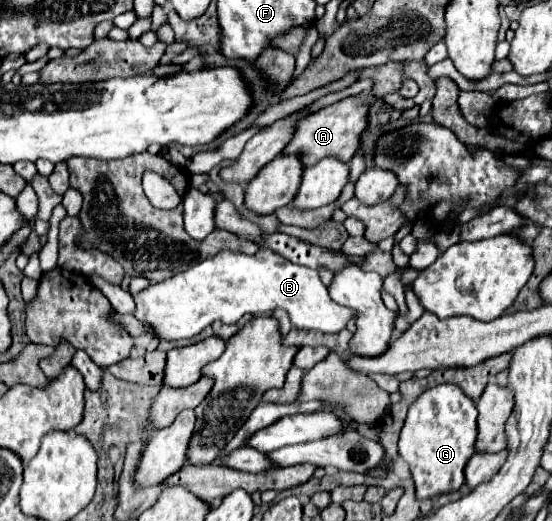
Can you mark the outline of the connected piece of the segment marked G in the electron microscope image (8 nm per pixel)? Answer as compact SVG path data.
M437 385L423 391L419 401L411 403L401 437L399 455L411 467L417 497L427 499L439 493L457 491L463 483L463 469L475 453L477 437L477 409L457 385Z

